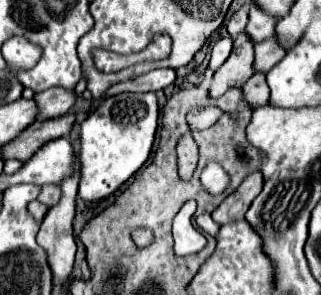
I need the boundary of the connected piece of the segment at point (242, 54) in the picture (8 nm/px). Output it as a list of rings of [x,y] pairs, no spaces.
[[[240,34],[234,40],[234,50],[228,56],[228,60],[214,72],[212,84],[208,88],[208,96],[218,98],[222,96],[228,88],[240,88],[252,74],[252,62],[254,62],[254,46],[248,42],[250,38],[246,34]]]

